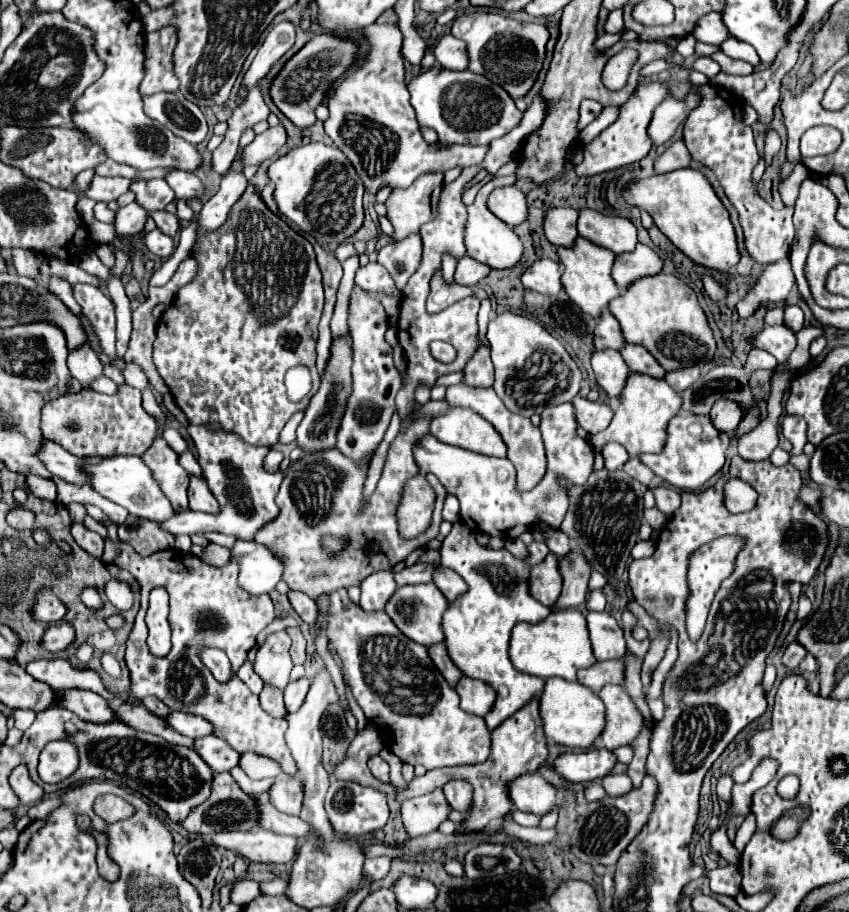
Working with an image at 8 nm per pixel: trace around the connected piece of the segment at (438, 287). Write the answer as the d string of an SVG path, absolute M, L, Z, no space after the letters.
M440 269L432 277L430 287L432 287L432 291L430 291L430 297L428 297L428 303L426 303L428 313L438 313L438 311L450 307L452 303L472 295L472 291L468 287L462 287L458 283L446 283L442 279L442 271Z

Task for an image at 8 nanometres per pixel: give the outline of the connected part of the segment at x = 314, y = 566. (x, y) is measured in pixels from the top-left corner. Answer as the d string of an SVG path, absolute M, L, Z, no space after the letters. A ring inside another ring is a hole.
M432 417L416 419L406 433L400 433L392 441L382 477L374 495L370 497L366 511L360 511L366 469L356 467L356 463L340 455L338 449L324 451L320 455L306 455L288 467L284 483L276 495L276 505L280 507L280 513L276 519L268 521L262 527L262 531L256 531L254 539L260 543L268 543L272 551L276 551L280 559L284 559L284 581L290 585L290 589L302 591L308 597L316 599L320 593L360 585L360 581L370 573L394 567L396 563L404 561L416 547L424 545L428 539L434 539L438 535L446 491L434 475L428 475L428 483L436 491L436 505L430 527L426 529L422 539L402 539L398 535L396 521L396 507L402 499L404 483L420 473L416 461L412 459L412 447L416 445L416 439L420 439L420 435L428 433L430 419ZM324 533L346 537L346 547L336 553L324 551Z

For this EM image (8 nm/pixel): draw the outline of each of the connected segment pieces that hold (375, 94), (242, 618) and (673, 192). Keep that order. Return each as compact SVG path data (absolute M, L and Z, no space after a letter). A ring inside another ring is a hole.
M388 23L388 25L370 25L364 29L370 53L366 55L364 61L360 61L348 75L344 75L338 85L332 89L328 97L328 109L330 117L324 123L324 129L332 143L350 159L354 165L356 173L360 175L366 193L378 193L382 187L390 189L404 189L410 187L420 175L424 173L444 173L452 167L470 167L478 165L488 147L474 147L474 145L444 145L444 147L434 147L428 145L422 139L420 125L416 121L414 109L410 105L410 95L404 83L404 61L400 54L403 36L398 25Z
M120 543L120 553L114 559L114 565L130 571L142 589L142 603L136 615L134 627L126 641L126 665L130 671L132 699L144 699L148 695L158 697L162 703L170 707L170 711L194 713L208 719L216 727L216 735L226 739L236 751L246 753L254 751L258 755L270 757L280 763L286 775L296 775L298 767L292 759L286 743L284 731L288 729L286 719L276 719L268 715L244 681L238 677L228 683L218 683L210 669L200 661L200 651L206 647L222 649L232 669L238 671L246 661L246 653L256 645L256 635L274 621L274 605L270 595L252 595L236 583L238 579L238 563L230 559L224 567L208 567L196 555L172 553L176 549L158 551L148 557L138 555L126 543ZM154 577L162 577L160 585L170 591L170 627L172 627L172 649L166 657L156 657L150 653L146 645L148 627L146 627L146 609L148 595L154 589Z
M684 167L638 179L634 185L630 185L628 201L638 209L648 211L654 219L654 225L694 263L718 271L730 271L736 267L740 255L728 211L700 171Z

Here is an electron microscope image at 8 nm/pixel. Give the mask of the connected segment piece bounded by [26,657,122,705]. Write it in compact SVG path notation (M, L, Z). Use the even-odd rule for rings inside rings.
M42 659L42 661L32 661L26 665L26 673L32 675L38 681L48 683L56 691L66 691L66 689L88 689L94 691L104 699L108 699L112 705L118 703L122 697L114 695L102 684L100 677L94 671L82 671L70 667L66 659Z

